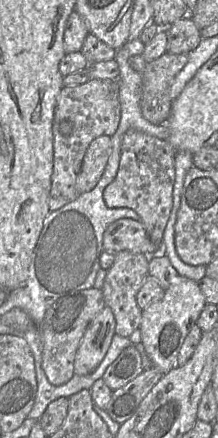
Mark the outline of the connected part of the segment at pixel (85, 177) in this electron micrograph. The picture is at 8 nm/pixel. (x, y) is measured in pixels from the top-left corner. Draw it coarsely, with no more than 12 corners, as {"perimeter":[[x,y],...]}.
{"perimeter":[[112,137],[90,143],[76,180],[79,194],[98,184]]}

